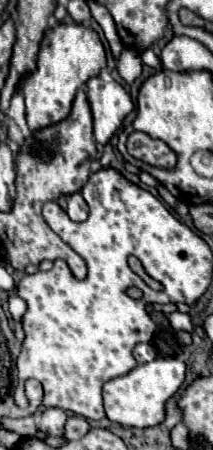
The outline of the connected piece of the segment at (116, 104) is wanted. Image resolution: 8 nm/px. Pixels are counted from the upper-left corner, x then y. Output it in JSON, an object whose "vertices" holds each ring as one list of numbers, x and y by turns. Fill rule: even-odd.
{"vertices":[[96,77,86,83,88,103,94,119,94,137,98,143,108,143,114,131,120,127,124,117,134,109,130,95,118,81,106,83]]}

